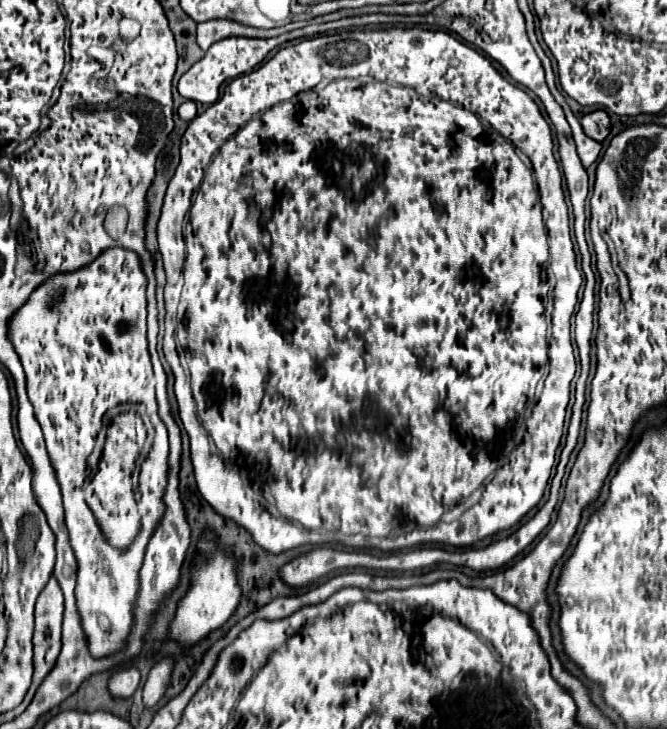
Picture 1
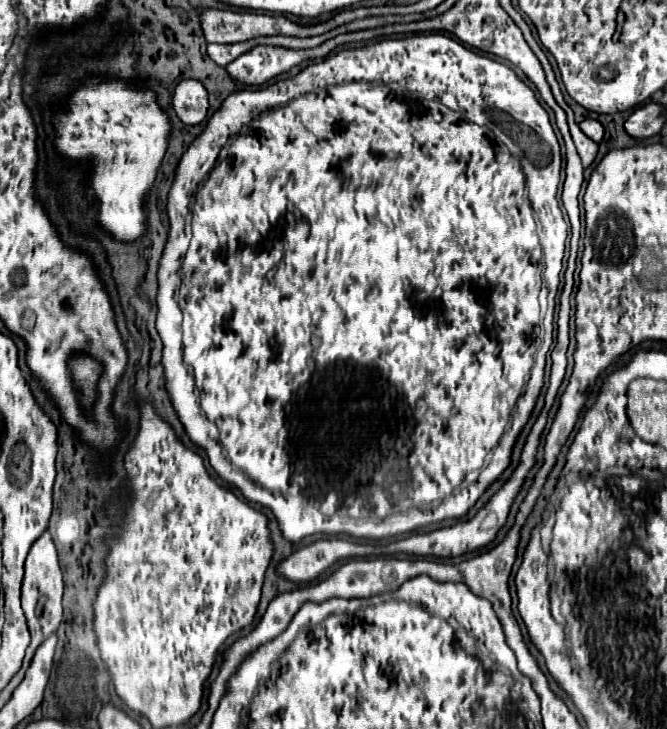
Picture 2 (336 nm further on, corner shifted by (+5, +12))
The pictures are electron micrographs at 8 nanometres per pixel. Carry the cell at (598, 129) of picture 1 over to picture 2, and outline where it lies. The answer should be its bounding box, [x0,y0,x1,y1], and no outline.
[580,118,604,144]

